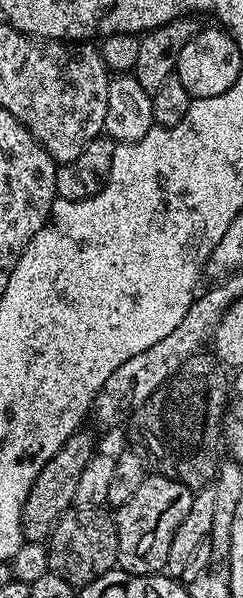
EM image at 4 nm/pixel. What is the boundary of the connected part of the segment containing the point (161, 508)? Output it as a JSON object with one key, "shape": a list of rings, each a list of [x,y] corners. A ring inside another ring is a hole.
{"shape":[[[146,476],[145,481],[139,483],[139,491],[135,491],[135,495],[131,495],[131,499],[127,499],[127,503],[123,503],[115,513],[119,539],[117,568],[140,577],[160,574],[167,563],[167,551],[171,551],[171,539],[175,539],[179,523],[183,523],[187,511],[191,511],[193,494],[194,490],[175,479]]]}

